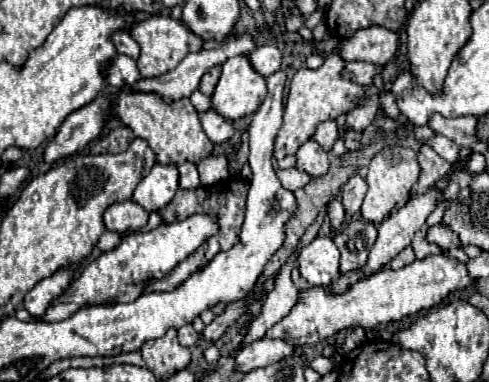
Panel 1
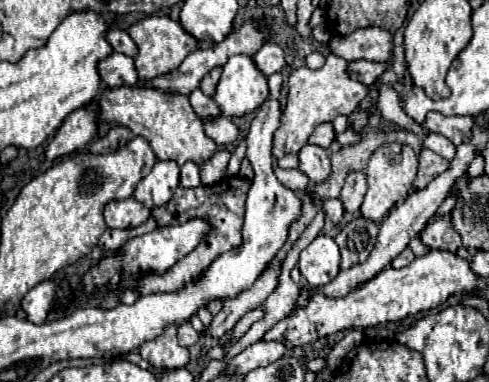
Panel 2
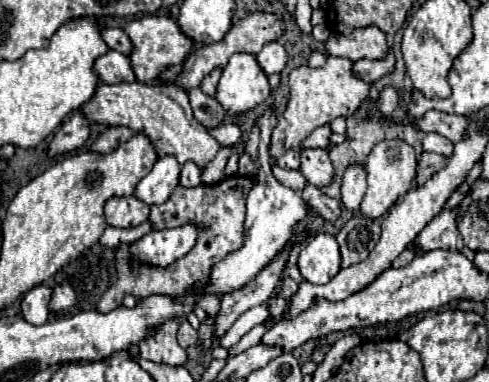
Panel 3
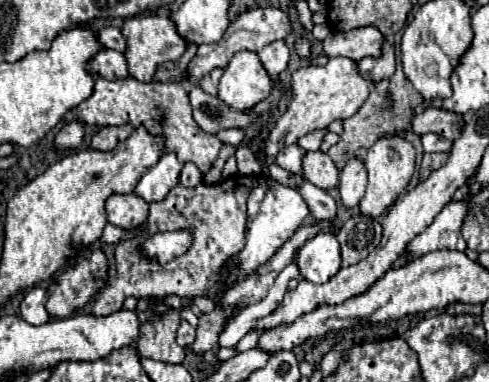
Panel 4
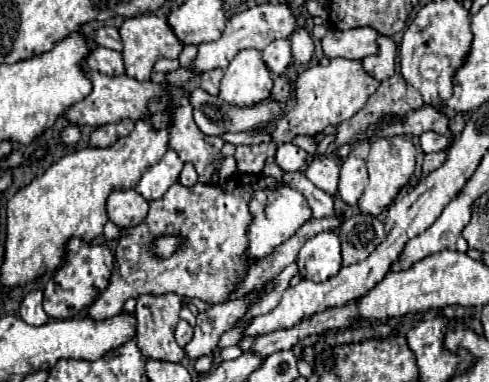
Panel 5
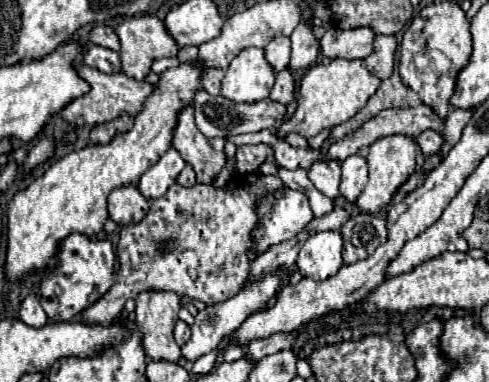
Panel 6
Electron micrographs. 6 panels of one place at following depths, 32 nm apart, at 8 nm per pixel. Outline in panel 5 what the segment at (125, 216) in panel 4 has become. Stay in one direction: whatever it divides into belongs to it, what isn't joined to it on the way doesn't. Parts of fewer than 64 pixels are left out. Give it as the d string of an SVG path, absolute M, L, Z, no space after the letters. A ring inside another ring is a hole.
M134 190L112 192L106 200L106 212L110 222L120 228L132 228L140 224L148 214L148 202Z

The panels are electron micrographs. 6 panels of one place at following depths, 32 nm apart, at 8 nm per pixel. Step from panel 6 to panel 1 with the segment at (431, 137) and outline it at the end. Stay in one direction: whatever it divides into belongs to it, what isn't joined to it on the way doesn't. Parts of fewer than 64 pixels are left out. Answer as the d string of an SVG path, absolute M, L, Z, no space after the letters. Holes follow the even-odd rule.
M434 136L432 140L428 140L428 144L448 162L458 162L460 160L460 146L454 144L452 140L448 140L446 136Z

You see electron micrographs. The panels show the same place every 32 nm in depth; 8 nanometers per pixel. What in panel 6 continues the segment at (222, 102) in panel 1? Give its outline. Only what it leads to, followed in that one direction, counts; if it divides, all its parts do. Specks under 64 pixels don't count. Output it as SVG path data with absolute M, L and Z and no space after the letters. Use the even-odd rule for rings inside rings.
M246 48L228 66L222 80L222 96L236 104L266 100L274 86L276 72L264 58L264 50Z

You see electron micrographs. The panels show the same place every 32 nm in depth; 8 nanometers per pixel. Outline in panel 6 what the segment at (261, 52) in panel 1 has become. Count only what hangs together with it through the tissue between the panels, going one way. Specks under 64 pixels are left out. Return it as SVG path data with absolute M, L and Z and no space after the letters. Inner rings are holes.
M278 36L276 40L272 40L264 48L264 58L268 60L268 64L272 64L274 72L280 72L280 70L288 68L288 60L290 60L290 38Z

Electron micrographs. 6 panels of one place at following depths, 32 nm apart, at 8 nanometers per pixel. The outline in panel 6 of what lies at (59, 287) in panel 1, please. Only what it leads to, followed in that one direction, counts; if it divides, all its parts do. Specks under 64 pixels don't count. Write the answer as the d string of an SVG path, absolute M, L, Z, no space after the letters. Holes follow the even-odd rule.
M30 294L24 298L22 306L20 306L20 320L28 326L40 328L44 324L48 324L48 316L40 306L40 296L38 294Z

